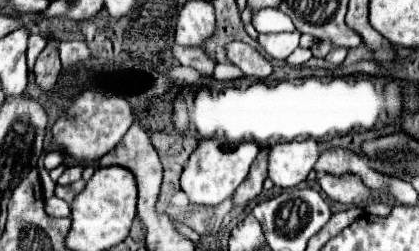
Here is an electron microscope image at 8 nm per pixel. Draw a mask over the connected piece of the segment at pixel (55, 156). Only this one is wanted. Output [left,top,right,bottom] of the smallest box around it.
[44,149,66,171]

